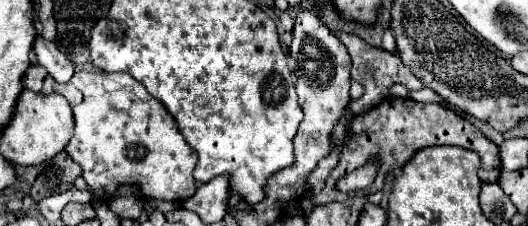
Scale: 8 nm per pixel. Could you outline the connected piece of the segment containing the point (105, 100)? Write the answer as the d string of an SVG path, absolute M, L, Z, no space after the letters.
M78 72L78 74L74 74L74 78L72 78L70 82L84 94L84 100L82 100L78 106L74 106L74 122L76 122L76 126L74 126L74 136L72 136L72 140L68 142L66 150L68 150L68 154L72 156L72 160L82 166L82 170L84 170L84 172L82 172L82 178L86 180L88 192L92 194L94 200L102 200L102 202L108 204L108 202L112 202L112 200L116 200L116 198L122 198L122 188L120 188L120 186L134 186L134 188L142 194L142 200L184 202L184 200L188 200L188 198L194 194L194 190L198 188L198 184L196 184L196 180L194 180L194 176L192 176L194 166L196 166L196 162L198 162L196 152L188 146L188 142L184 142L184 136L178 132L178 128L176 128L172 116L168 114L168 110L164 110L164 106L162 106L156 98L152 98L152 96L148 94L148 90L144 90L144 86L142 86L140 82L136 82L130 74L104 74L104 72Z

